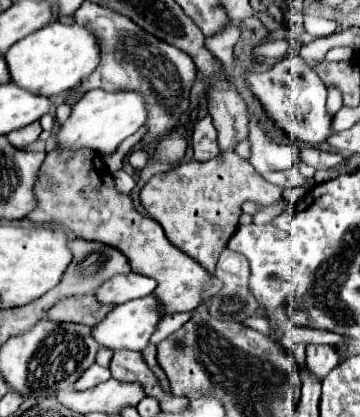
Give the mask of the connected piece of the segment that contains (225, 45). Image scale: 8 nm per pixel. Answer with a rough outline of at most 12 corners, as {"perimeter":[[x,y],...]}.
{"perimeter":[[227,24],[205,38],[205,48],[223,62],[227,74],[235,58],[239,28]]}

